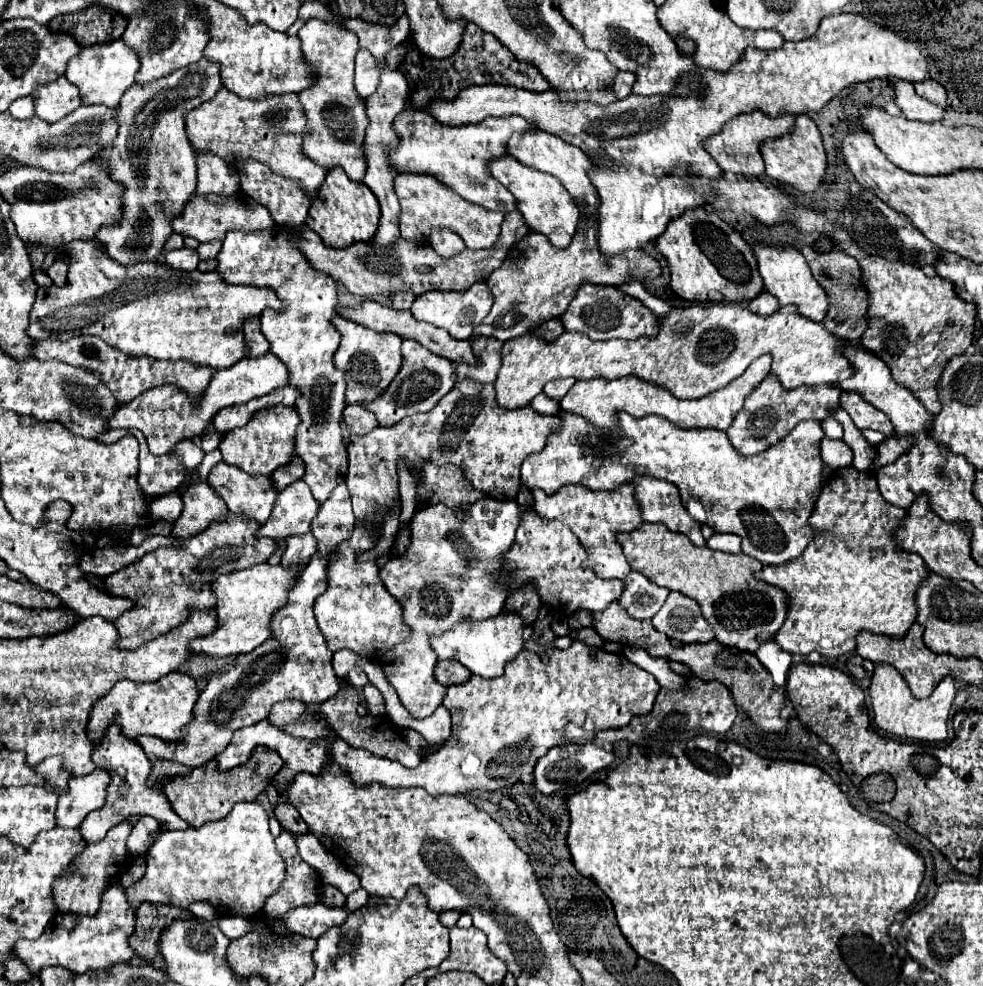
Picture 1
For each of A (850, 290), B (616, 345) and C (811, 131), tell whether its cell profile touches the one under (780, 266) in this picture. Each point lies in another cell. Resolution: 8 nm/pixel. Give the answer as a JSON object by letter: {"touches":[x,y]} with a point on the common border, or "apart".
{"A":{"touches":[822,288]},"B":{"touches":[801,312]},"C":"apart"}

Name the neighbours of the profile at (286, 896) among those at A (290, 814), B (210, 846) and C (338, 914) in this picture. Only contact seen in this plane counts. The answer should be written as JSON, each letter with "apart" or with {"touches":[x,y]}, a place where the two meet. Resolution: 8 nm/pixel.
{"A":{"touches":[288,831]},"B":{"touches":[284,873]},"C":{"touches":[297,907]}}

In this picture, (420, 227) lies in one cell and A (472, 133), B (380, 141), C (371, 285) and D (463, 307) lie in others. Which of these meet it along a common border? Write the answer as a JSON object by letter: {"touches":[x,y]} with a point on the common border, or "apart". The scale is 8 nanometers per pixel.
{"A":{"touches":[453,189]},"B":{"touches":[398,202]},"C":{"touches":[496,239]},"D":"apart"}

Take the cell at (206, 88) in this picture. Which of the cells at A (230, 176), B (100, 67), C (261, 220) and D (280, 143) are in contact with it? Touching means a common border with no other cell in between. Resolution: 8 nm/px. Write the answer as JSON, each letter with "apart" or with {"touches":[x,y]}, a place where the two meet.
{"A":{"touches":[196,171]},"B":{"touches":[123,94]},"C":{"touches":[180,212]},"D":{"touches":[190,111]}}

